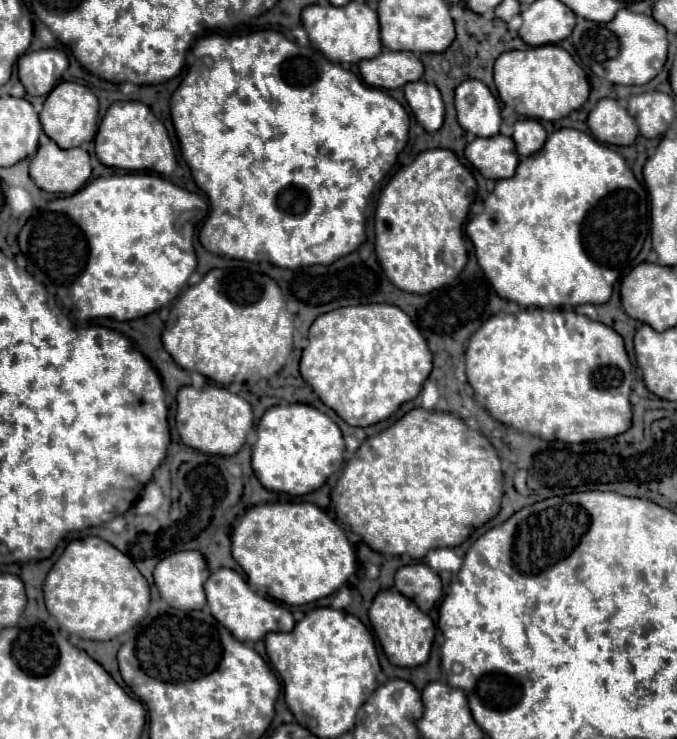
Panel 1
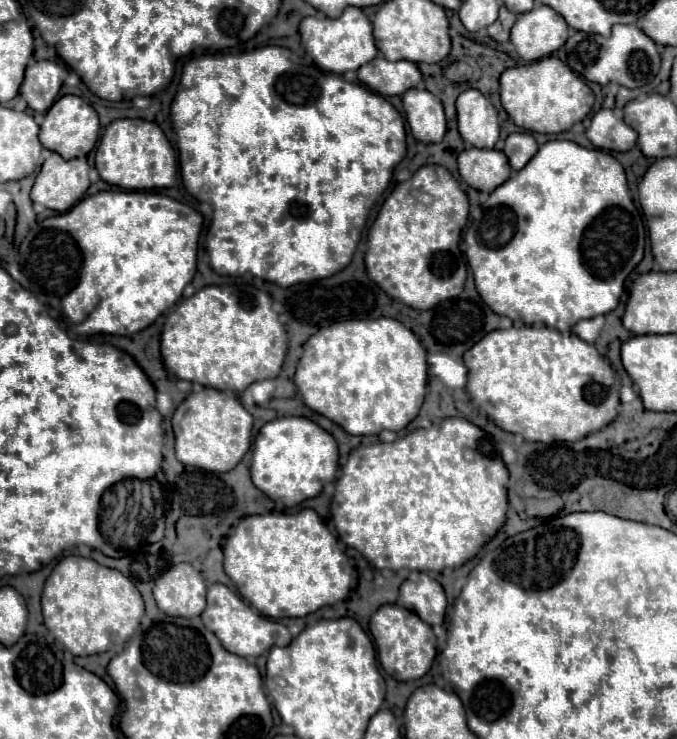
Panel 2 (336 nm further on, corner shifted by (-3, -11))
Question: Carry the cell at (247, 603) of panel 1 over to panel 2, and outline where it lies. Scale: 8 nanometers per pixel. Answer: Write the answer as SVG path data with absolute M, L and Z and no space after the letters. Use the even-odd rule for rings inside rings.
M215 583L207 589L207 607L205 607L201 619L203 619L203 625L219 637L223 647L239 657L259 657L261 653L269 651L275 645L287 647L287 643L291 643L291 639L293 639L285 625L281 625L273 619L267 619L265 615L255 613L239 595L235 595L223 583Z

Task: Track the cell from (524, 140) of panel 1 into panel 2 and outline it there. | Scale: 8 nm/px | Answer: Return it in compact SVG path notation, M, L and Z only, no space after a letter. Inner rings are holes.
M511 133L505 141L503 153L507 155L513 171L519 171L537 153L537 141L529 133Z

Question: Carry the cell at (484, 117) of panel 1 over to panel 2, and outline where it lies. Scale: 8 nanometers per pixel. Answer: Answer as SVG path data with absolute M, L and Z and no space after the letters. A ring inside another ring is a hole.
M477 89L463 91L456 100L458 131L465 143L493 149L499 139L499 117L491 101Z

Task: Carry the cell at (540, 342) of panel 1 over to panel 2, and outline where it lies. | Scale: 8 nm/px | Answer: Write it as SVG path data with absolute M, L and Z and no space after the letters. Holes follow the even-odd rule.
M511 327L511 329L497 329L487 333L479 343L475 343L471 349L465 351L463 355L465 367L469 369L469 381L467 381L467 391L471 397L471 403L475 407L479 407L483 413L489 415L491 421L495 421L495 425L499 425L501 429L509 431L509 433L519 433L523 435L527 441L541 441L541 443L555 443L555 441L579 441L585 435L603 429L605 425L609 425L615 417L617 417L617 407L619 407L619 381L615 379L615 373L609 365L609 361L599 355L599 351L595 349L595 345L579 339L573 333L561 333L557 329L547 331L547 329L535 329L535 327Z

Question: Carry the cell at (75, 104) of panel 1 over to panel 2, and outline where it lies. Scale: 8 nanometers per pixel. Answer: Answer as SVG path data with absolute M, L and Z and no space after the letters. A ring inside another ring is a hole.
M65 95L61 97L45 115L45 121L41 123L39 141L43 147L59 153L63 159L73 157L85 157L96 144L100 136L100 122L95 109L87 105L81 97Z

